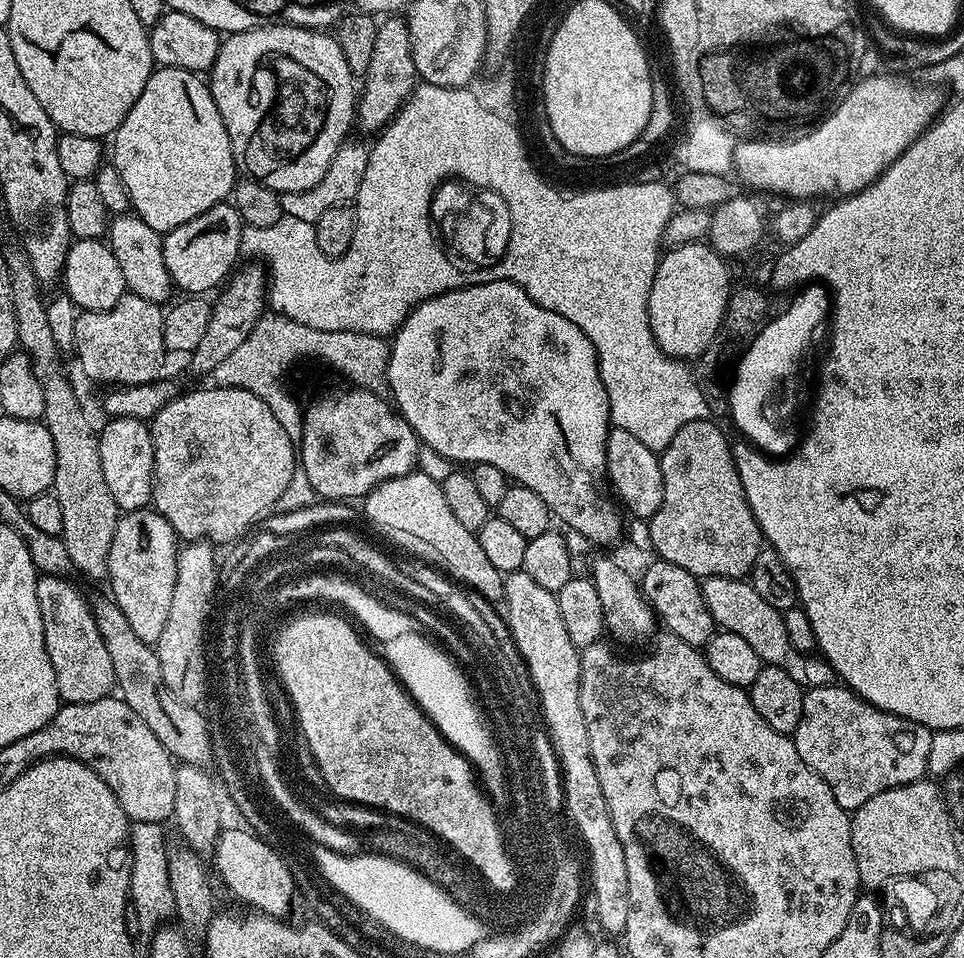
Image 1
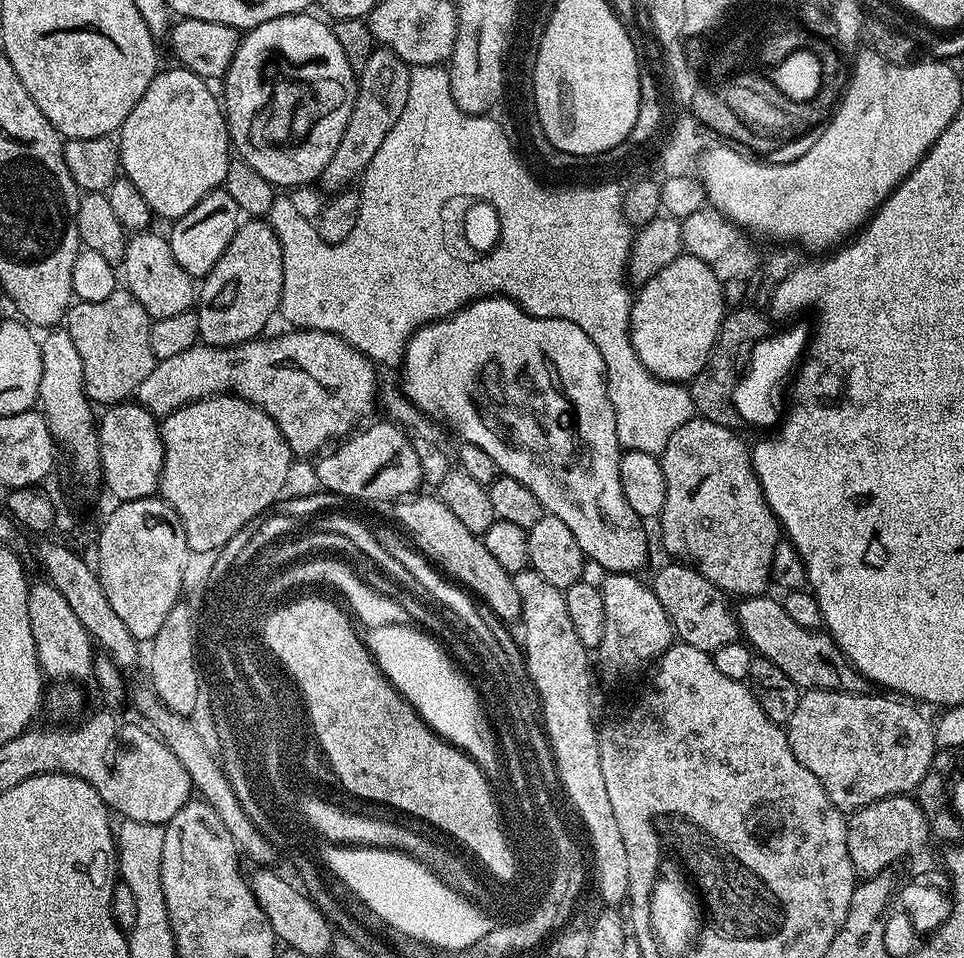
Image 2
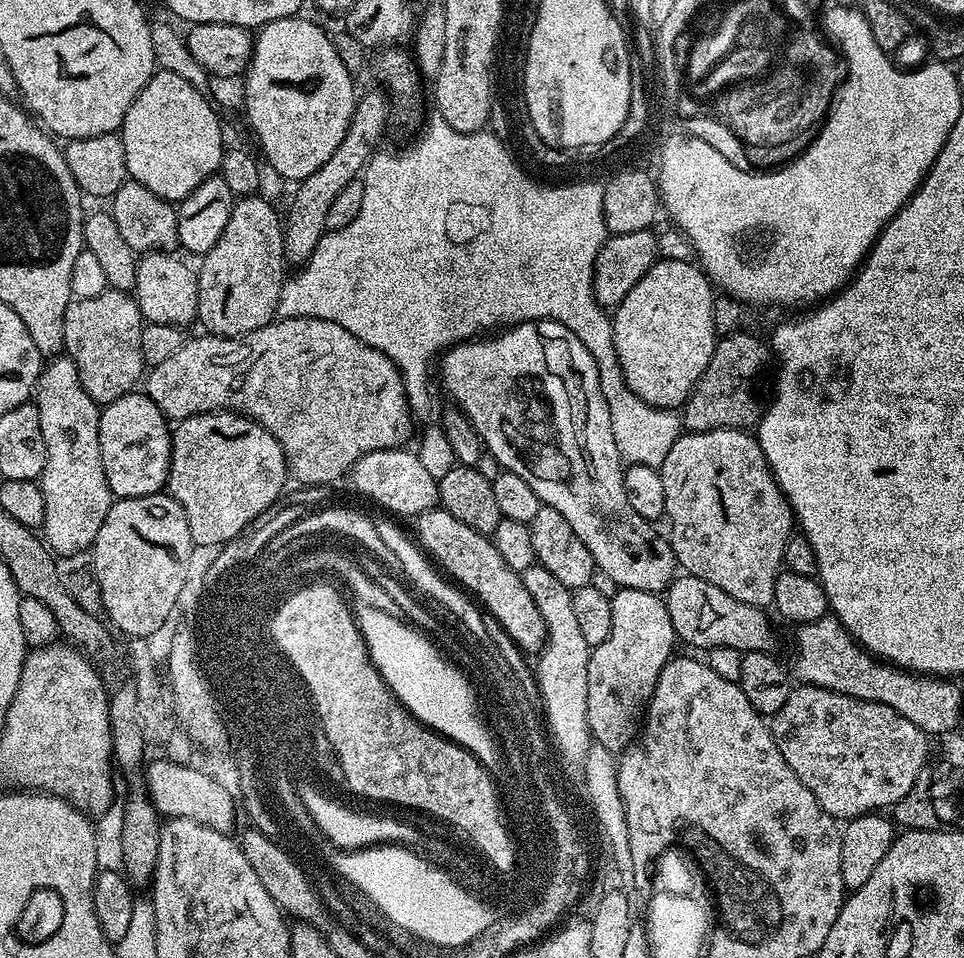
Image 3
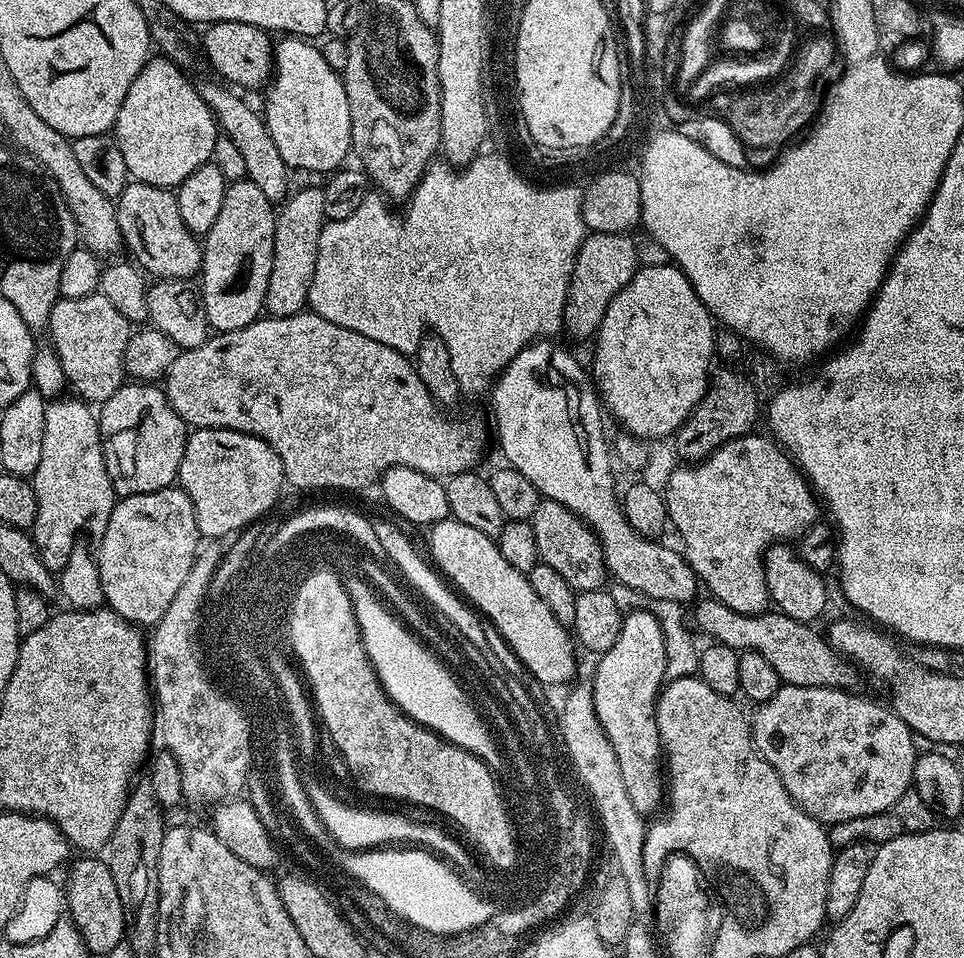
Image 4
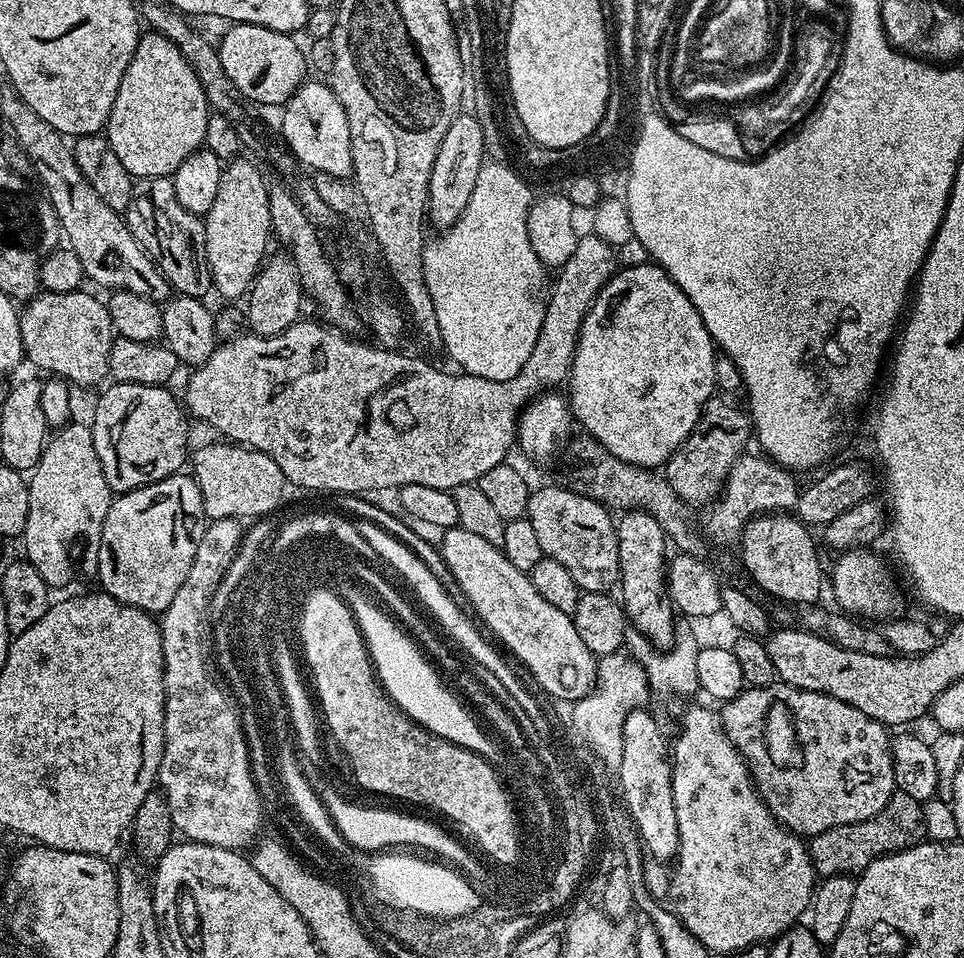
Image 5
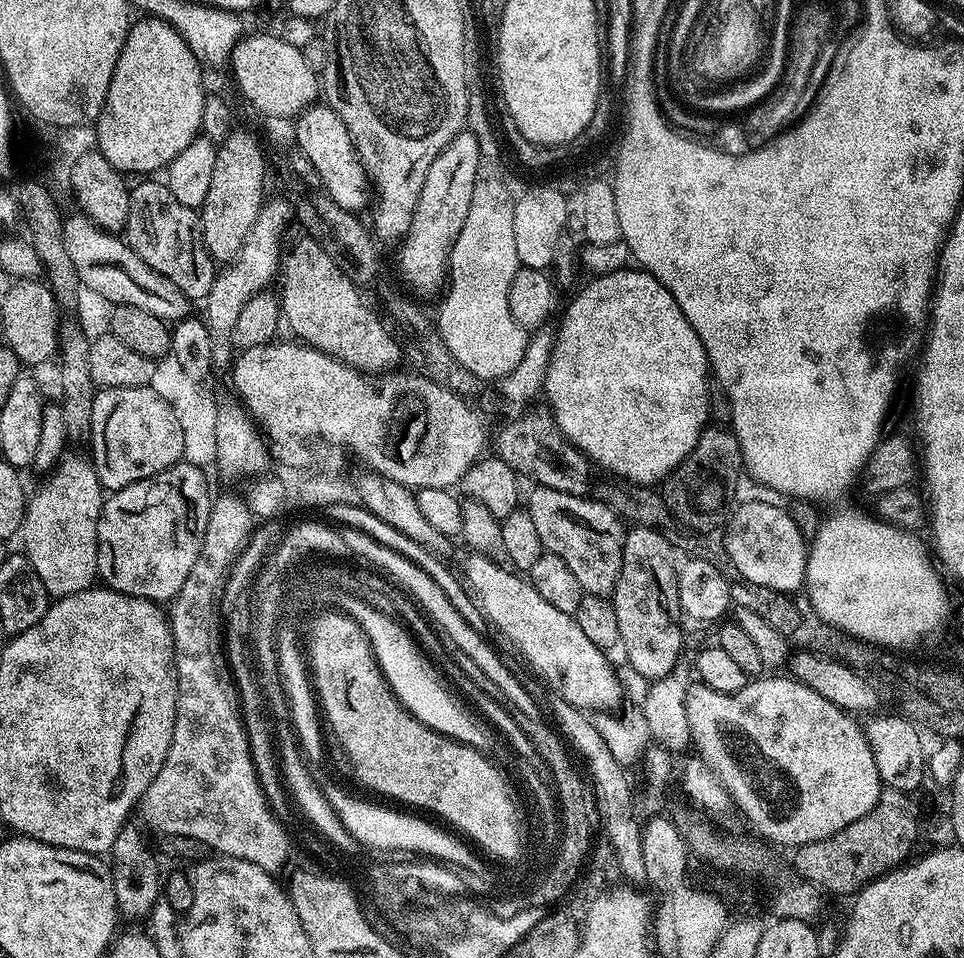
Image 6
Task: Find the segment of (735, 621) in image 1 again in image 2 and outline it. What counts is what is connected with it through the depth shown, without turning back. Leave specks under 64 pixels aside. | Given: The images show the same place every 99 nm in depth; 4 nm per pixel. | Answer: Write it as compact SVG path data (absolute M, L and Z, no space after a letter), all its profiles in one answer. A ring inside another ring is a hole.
M768 594L746 596L734 608L740 635L755 655L765 656L774 662L774 666L778 666L778 670L782 670L782 674L792 679L801 690L821 688L831 692L869 691L869 681L856 671L827 631L798 626L798 622L792 621L790 614L786 614L783 603L779 599L771 600L770 597Z

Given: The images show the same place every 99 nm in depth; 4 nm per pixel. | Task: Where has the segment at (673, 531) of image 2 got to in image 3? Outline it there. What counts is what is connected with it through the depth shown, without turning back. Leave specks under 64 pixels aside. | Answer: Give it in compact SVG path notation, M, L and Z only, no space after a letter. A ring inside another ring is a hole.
M715 428L705 432L685 431L674 442L674 446L670 446L670 454L666 454L666 462L660 464L658 471L662 478L662 490L666 490L664 516L667 519L672 519L670 543L672 552L676 555L677 565L689 576L706 578L706 582L714 582L714 586L718 586L718 590L726 590L726 594L730 594L730 598L734 598L738 602L746 602L755 608L767 609L774 601L774 586L782 571L786 542L794 535L794 517L792 508L788 505L788 499L778 486L774 474L768 468L759 440L751 431L739 428Z

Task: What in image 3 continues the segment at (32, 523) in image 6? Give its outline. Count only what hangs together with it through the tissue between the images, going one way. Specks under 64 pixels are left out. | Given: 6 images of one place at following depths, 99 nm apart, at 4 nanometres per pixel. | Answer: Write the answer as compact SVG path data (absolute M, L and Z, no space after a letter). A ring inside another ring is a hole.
M66 354L51 357L41 367L34 403L46 442L46 466L38 481L44 503L42 539L60 558L87 553L114 503L102 466L101 409L86 394L78 378L78 366Z

